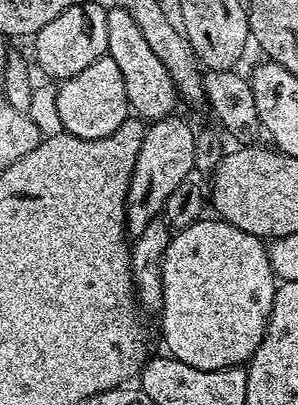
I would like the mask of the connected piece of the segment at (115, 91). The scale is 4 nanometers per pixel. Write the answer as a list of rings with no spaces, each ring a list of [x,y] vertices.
[[[107,54],[91,62],[91,66],[79,70],[75,78],[60,81],[57,102],[64,131],[75,138],[107,138],[107,134],[115,134],[115,130],[119,130],[119,126],[123,126],[123,122],[131,116],[123,73]]]

